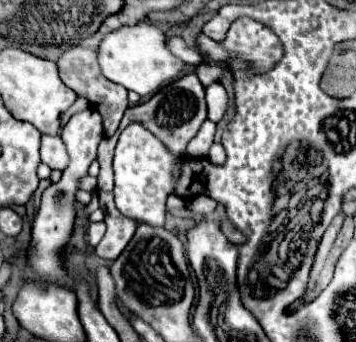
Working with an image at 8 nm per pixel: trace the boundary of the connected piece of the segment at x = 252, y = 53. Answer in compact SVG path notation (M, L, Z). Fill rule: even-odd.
M240 17L240 19L236 19L236 21L232 23L230 31L228 31L228 39L226 39L226 41L216 43L216 41L210 41L206 35L200 35L200 37L198 37L198 45L200 45L200 49L202 49L204 53L208 53L208 57L212 59L210 63L204 61L204 65L200 65L200 67L196 69L196 75L198 75L198 79L202 81L204 87L208 87L210 83L214 83L214 81L218 81L218 79L222 77L222 73L226 71L226 67L220 67L220 63L226 65L228 57L242 57L242 59L246 59L246 61L252 65L254 71L266 71L266 69L272 69L272 67L280 61L280 57L282 57L282 53L284 53L284 51L282 51L282 43L280 43L280 39L274 35L274 31L272 31L270 27L266 27L264 23L254 21L254 19L250 19L250 17Z

